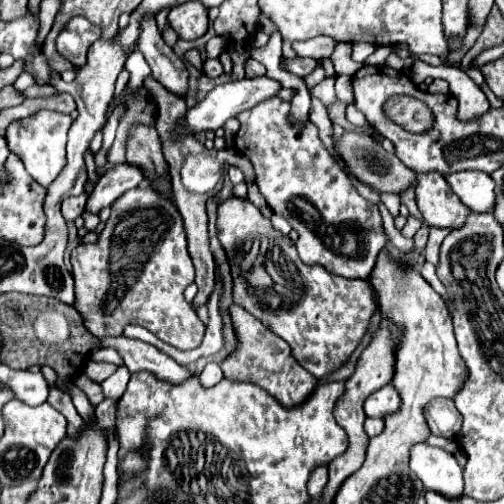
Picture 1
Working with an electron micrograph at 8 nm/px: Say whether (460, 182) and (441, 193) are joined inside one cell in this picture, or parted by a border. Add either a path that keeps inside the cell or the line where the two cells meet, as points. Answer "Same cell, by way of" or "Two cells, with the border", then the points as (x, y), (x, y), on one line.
Two cells, with the border (446, 178), (452, 191), (460, 197), (464, 205), (467, 205), (471, 212)

